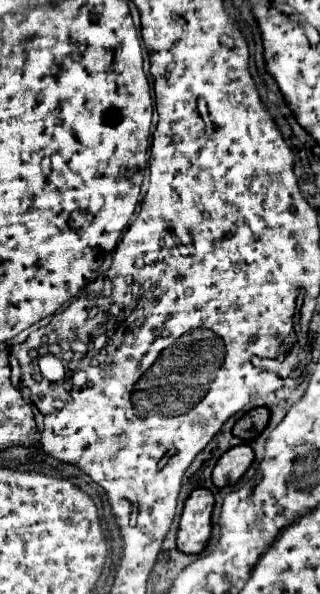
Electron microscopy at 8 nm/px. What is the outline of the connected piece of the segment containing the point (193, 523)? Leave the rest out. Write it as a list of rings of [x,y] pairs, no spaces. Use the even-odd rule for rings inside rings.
[[[197,488],[185,502],[181,524],[177,532],[177,548],[183,554],[201,554],[211,538],[211,512],[213,494],[205,488]]]

